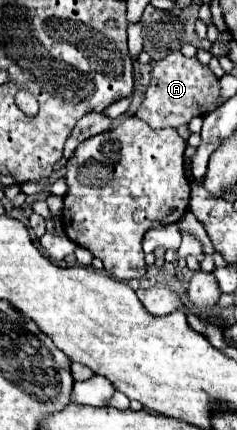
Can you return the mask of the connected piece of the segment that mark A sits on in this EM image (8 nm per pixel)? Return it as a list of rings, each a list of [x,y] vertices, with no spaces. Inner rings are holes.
[[[173,51],[155,61],[149,85],[135,117],[145,121],[153,129],[189,125],[193,117],[207,115],[207,111],[213,111],[217,107],[219,93],[219,77],[209,69],[209,65],[203,65],[197,57],[185,57],[181,51]]]

